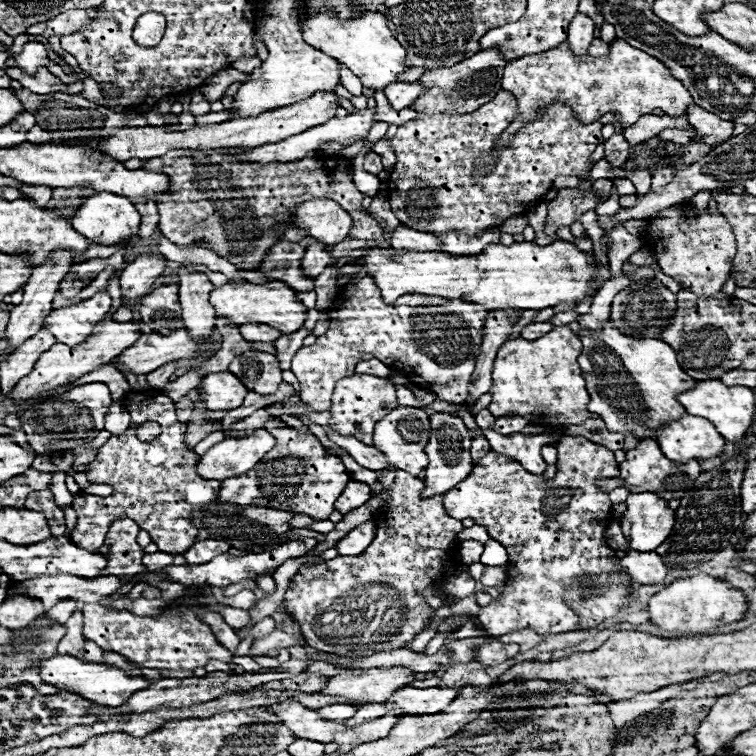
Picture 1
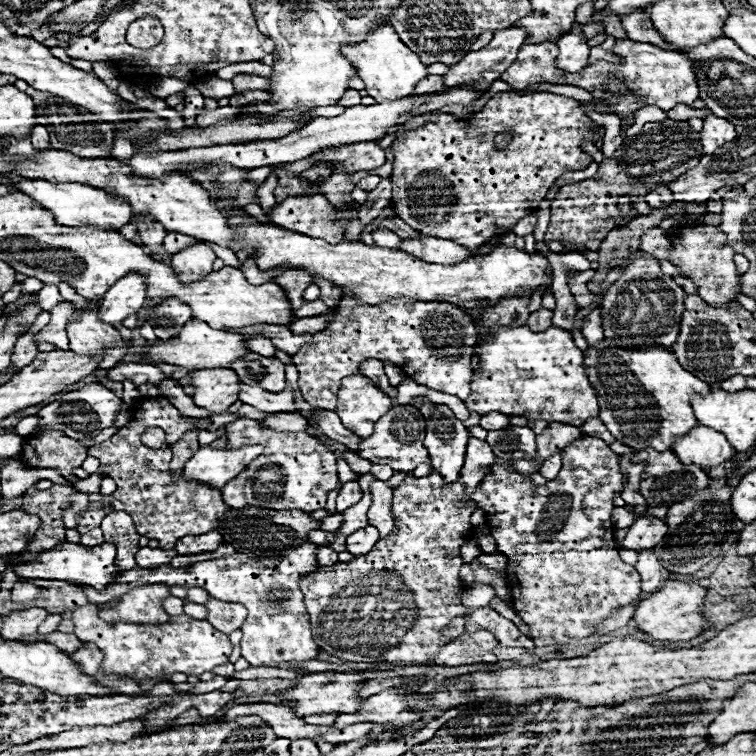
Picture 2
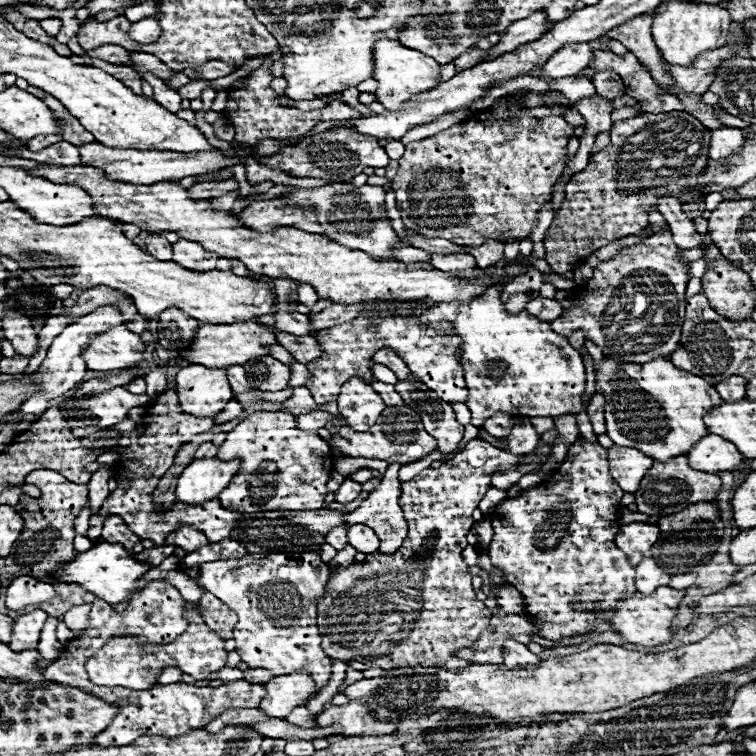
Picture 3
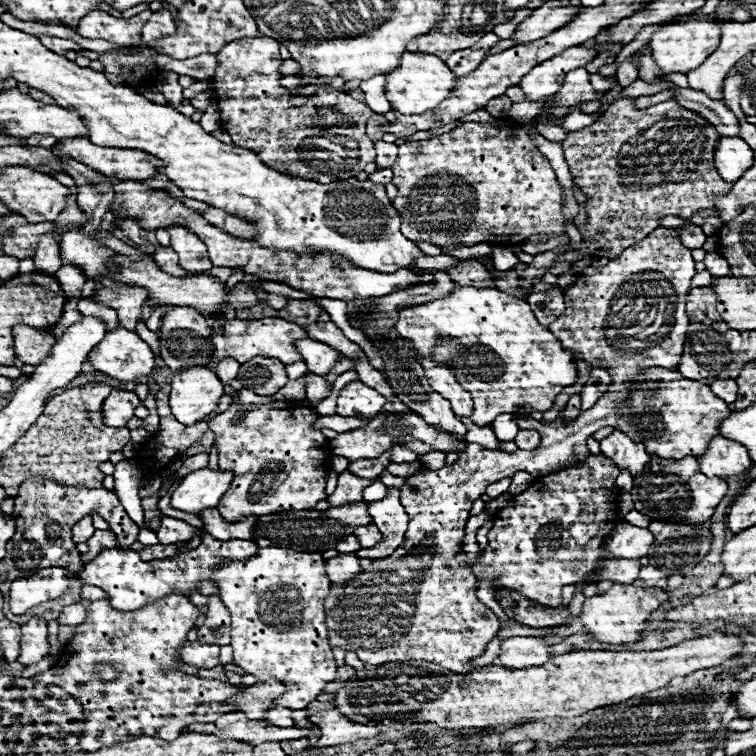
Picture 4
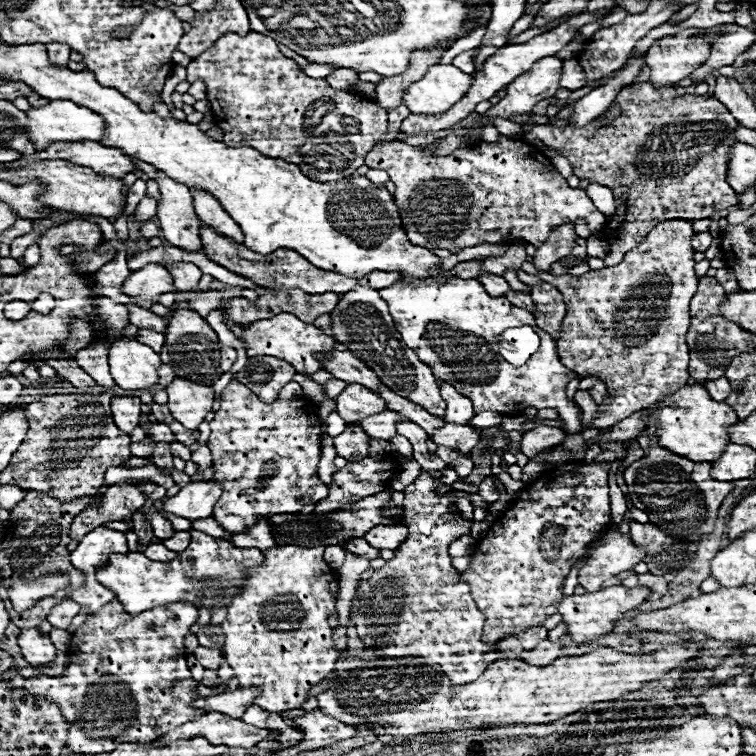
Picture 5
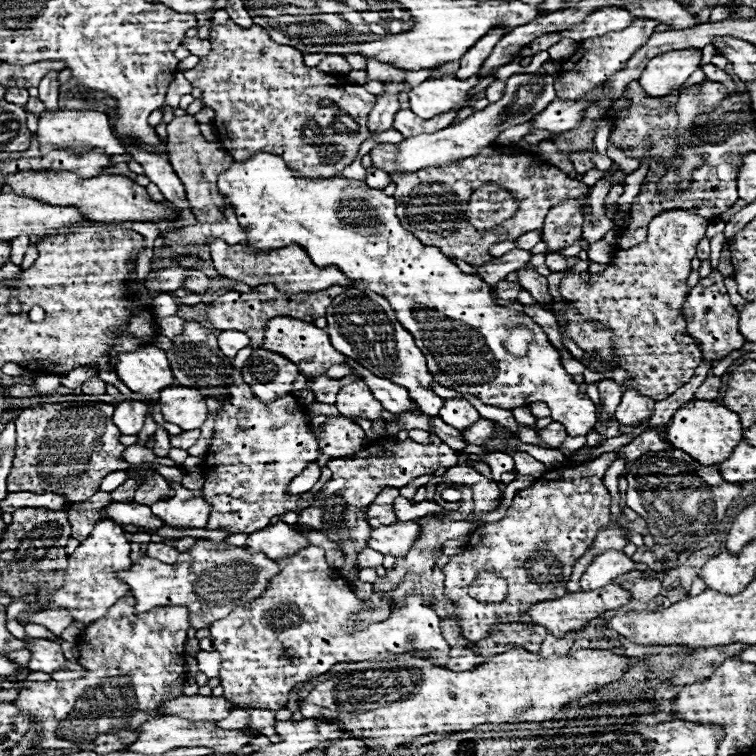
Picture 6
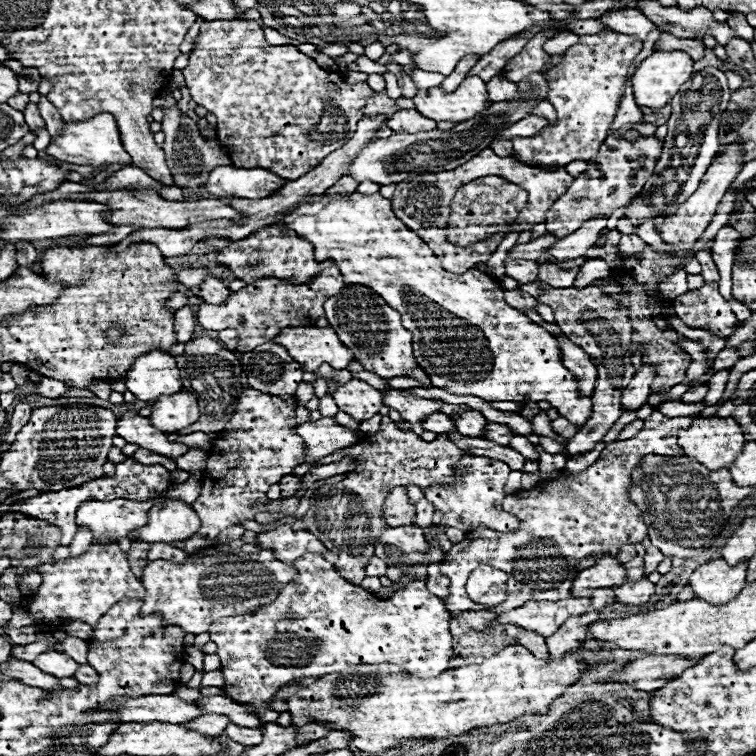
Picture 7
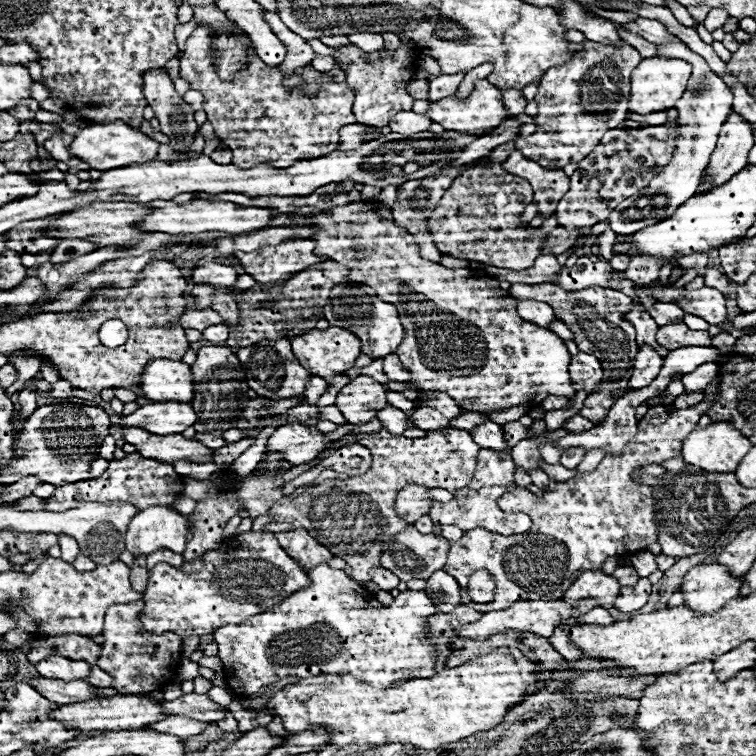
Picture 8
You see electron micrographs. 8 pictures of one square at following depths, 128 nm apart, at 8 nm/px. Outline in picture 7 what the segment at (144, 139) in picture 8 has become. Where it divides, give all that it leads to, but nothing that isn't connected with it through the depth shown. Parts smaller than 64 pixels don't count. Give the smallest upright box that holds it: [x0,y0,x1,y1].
[46,114,132,168]

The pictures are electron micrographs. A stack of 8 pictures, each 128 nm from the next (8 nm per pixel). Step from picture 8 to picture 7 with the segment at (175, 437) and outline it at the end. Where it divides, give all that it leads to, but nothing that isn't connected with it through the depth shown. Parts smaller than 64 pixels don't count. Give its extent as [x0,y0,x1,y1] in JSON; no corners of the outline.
[118,410,189,458]

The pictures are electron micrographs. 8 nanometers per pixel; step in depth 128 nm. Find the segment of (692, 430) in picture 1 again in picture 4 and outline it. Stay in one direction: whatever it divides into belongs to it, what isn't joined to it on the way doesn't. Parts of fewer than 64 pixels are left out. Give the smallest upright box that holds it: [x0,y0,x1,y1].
[698,436,752,478]

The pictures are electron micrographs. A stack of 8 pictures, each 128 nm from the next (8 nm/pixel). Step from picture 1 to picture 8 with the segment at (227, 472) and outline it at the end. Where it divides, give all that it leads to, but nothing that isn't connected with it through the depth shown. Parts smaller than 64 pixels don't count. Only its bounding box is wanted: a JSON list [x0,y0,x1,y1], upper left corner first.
[126,506,186,558]

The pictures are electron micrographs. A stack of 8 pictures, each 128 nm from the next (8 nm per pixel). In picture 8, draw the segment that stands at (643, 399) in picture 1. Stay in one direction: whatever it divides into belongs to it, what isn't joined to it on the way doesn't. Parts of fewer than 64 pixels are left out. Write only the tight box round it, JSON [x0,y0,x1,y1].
[682,422,752,474]

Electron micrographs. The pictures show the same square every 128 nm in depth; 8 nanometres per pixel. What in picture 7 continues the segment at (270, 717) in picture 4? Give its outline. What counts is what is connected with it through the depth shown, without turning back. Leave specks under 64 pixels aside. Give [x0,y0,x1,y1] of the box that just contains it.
[184,714,228,736]

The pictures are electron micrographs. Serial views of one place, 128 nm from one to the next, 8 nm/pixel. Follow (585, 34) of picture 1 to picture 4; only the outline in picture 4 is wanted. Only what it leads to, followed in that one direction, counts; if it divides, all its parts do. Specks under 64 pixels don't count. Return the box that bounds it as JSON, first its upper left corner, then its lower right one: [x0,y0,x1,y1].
[518,46,596,102]

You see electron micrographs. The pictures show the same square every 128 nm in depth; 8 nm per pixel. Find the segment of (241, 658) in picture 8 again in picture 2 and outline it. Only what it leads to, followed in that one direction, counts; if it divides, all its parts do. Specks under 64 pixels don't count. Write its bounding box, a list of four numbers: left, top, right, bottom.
[84,542,320,666]

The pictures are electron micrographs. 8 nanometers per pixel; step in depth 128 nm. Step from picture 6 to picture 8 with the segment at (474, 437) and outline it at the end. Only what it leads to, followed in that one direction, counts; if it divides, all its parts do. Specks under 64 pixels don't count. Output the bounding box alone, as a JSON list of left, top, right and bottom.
[504,416,534,446]

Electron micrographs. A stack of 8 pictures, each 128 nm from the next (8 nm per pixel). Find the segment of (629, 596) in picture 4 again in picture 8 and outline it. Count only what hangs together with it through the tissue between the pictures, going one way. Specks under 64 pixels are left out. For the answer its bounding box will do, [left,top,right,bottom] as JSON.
[454,600,598,640]

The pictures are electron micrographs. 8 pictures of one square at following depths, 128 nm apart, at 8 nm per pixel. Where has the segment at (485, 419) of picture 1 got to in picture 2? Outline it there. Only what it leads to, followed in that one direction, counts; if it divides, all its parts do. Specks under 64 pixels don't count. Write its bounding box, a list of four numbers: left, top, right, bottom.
[480,414,510,430]

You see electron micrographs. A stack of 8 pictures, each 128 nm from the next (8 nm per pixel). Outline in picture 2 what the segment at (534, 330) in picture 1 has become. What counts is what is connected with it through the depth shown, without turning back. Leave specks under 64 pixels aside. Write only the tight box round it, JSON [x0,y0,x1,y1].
[526,308,552,330]

